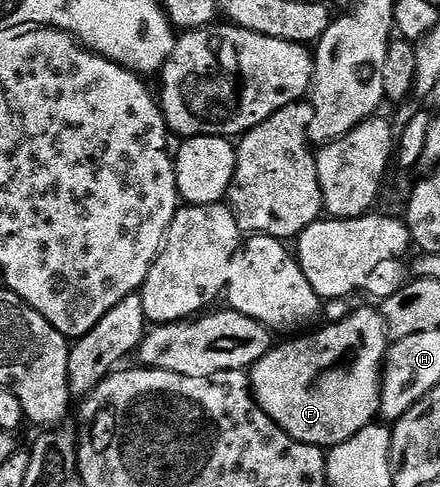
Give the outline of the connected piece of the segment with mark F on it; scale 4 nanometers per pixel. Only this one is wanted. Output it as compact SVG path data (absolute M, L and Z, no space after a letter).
M359 308L344 320L315 331L284 339L284 344L276 343L251 367L249 379L255 401L285 434L302 444L330 450L376 423L383 401L383 362L387 359L389 333L382 311L371 308Z

